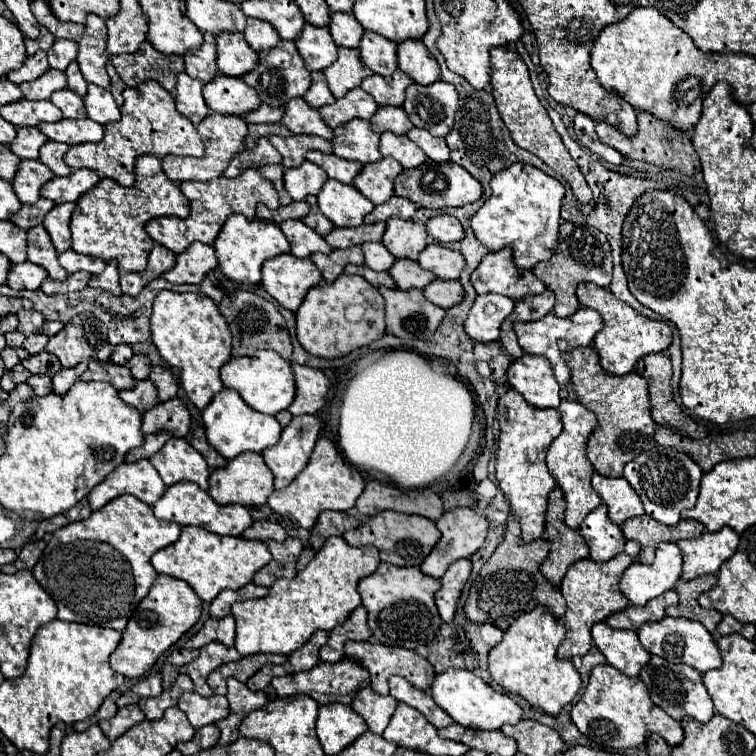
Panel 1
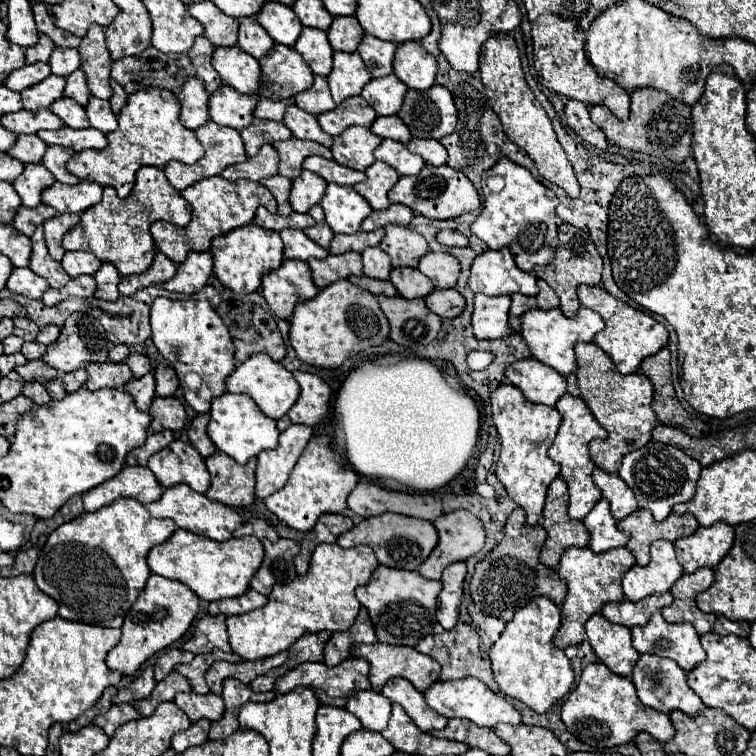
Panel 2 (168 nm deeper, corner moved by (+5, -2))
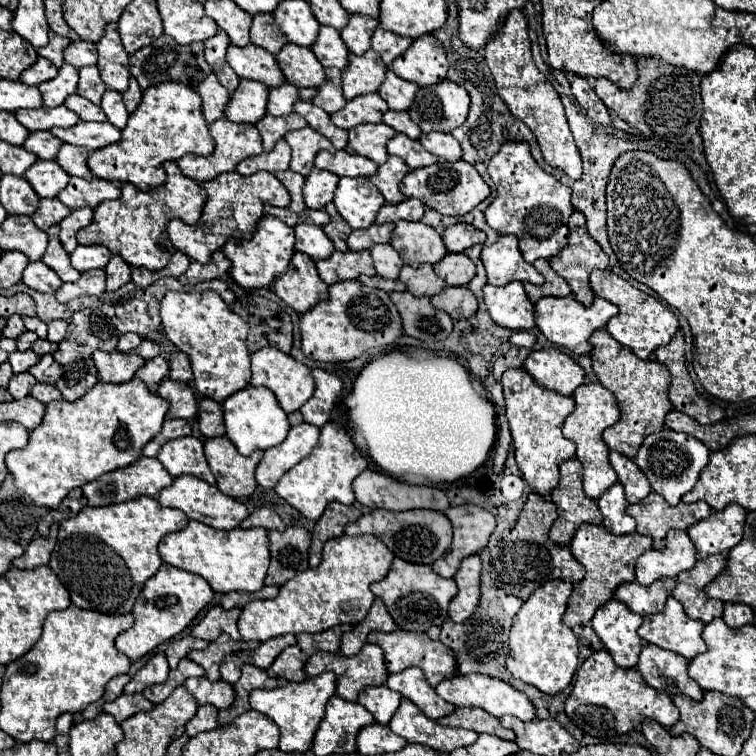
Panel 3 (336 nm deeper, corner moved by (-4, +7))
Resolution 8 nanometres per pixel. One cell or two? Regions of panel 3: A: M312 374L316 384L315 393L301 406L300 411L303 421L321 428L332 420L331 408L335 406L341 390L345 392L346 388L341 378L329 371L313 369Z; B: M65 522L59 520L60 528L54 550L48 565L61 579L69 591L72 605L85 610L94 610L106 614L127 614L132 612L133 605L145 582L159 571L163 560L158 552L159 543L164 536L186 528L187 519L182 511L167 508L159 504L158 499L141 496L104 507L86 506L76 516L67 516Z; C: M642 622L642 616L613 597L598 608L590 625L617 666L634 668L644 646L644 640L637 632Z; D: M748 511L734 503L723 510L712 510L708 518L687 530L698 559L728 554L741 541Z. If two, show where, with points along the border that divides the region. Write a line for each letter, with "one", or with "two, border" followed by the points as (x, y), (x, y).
A: one
B: one
C: one
D: one

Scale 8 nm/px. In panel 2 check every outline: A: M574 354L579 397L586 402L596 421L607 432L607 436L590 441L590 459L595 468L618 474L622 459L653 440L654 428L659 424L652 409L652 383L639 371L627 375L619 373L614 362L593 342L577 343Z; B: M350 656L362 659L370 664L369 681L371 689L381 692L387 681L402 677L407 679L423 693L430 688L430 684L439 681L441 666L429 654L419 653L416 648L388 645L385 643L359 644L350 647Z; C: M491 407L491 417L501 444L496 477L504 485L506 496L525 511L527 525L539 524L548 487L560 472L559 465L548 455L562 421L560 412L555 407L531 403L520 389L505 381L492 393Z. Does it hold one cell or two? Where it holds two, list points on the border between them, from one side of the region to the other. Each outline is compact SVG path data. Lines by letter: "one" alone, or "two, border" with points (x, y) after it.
A: one
B: one
C: one

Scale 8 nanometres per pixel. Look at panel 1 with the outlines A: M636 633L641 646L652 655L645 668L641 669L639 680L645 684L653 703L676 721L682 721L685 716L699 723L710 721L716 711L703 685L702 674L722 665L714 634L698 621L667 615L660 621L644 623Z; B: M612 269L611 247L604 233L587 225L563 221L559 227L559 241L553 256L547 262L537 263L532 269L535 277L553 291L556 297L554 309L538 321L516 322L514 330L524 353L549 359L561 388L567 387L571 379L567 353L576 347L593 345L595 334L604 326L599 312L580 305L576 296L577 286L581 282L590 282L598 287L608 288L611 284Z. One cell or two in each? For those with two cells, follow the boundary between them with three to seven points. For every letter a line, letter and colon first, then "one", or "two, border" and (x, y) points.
A: two, border (652, 656), (656, 654), (665, 657), (669, 661), (683, 662), (693, 666), (702, 673)
B: two, border (581, 306), (572, 314), (564, 317), (558, 316), (552, 311)

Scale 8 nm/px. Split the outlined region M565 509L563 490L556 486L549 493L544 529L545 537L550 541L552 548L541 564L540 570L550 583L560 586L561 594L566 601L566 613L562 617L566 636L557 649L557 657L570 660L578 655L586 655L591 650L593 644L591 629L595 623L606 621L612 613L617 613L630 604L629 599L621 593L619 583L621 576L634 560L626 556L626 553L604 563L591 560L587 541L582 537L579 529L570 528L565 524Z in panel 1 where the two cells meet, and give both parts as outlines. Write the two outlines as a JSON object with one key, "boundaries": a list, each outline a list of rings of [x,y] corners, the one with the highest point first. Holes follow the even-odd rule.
{"boundaries":[[[[556,486],[551,490],[546,509],[545,537],[552,545],[540,570],[553,585],[560,586],[565,572],[573,563],[589,558],[587,541],[579,529],[568,527],[564,521],[566,509],[563,490]]],[[[622,553],[604,563],[597,563],[590,558],[581,559],[567,569],[560,583],[560,591],[566,601],[566,613],[562,617],[566,636],[557,649],[557,657],[570,660],[578,655],[586,655],[593,644],[591,636],[593,625],[606,621],[612,613],[628,607],[630,601],[621,593],[619,583],[627,567],[633,563],[633,558]]]]}

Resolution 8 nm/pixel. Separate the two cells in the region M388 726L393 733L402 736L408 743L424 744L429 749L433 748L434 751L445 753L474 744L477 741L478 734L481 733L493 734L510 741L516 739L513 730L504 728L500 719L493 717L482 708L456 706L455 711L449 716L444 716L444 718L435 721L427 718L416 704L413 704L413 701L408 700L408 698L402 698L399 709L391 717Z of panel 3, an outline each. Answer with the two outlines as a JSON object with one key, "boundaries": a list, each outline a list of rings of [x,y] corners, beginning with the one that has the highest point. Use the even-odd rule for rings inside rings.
{"boundaries":[[[[402,698],[388,726],[393,733],[405,738],[406,742],[424,744],[437,752],[450,753],[474,744],[478,738],[478,733],[473,730],[441,726],[435,720],[430,720],[408,698]]],[[[456,706],[455,711],[436,720],[441,726],[465,728],[473,732],[489,733],[505,740],[514,741],[516,739],[513,730],[508,730],[502,726],[500,719],[493,717],[482,708]]]]}

